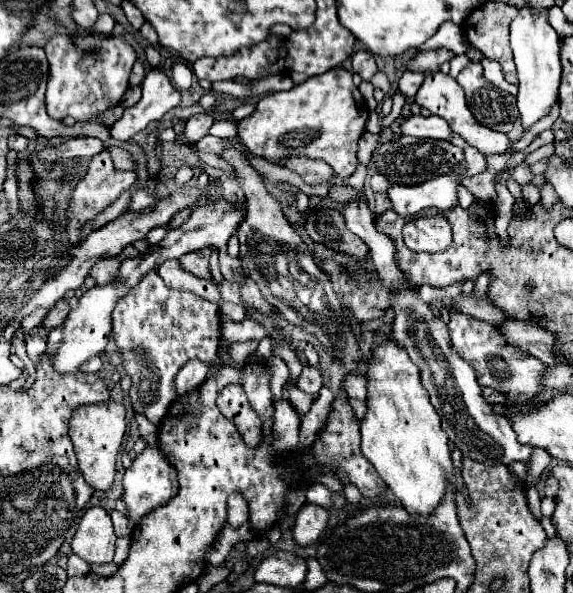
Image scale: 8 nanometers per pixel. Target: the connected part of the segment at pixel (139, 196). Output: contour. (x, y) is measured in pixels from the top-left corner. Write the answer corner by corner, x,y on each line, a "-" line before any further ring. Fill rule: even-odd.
139,188
139,190
133,190
131,192
131,202
129,202
129,208
127,210
131,210
131,212
137,212
139,208
147,208
147,206
153,206
157,202
157,198
153,198
153,196
149,196
143,188

